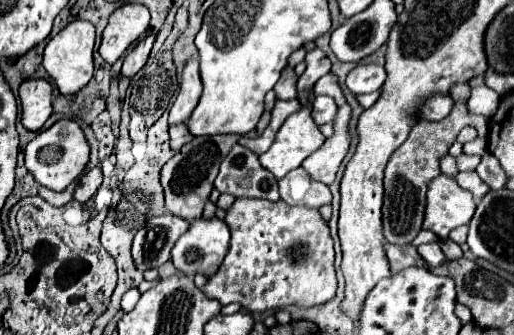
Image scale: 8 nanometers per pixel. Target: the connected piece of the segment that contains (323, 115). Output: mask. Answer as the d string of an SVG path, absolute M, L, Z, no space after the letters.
M318 95L316 101L314 101L314 109L312 109L312 119L316 125L324 125L324 123L330 123L334 121L338 113L338 105L332 97L328 95Z

